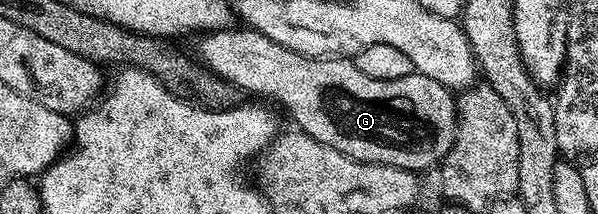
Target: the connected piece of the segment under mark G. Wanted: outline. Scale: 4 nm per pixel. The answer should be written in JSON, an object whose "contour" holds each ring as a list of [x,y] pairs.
{"contour":[[[250,27],[235,28],[216,29],[202,34],[198,38],[198,60],[206,68],[210,69],[216,77],[221,77],[224,81],[228,81],[230,85],[234,85],[236,90],[243,92],[244,89],[247,93],[256,93],[259,97],[268,97],[269,100],[276,101],[299,124],[296,126],[302,132],[308,133],[313,139],[317,139],[317,143],[325,143],[329,147],[341,151],[346,157],[352,157],[358,161],[368,161],[374,165],[392,165],[393,167],[401,167],[412,171],[427,169],[430,165],[432,167],[438,166],[442,162],[443,156],[453,147],[457,123],[459,122],[459,116],[455,113],[456,98],[453,96],[452,90],[448,89],[446,85],[437,83],[437,79],[429,79],[425,74],[416,72],[405,75],[405,79],[369,79],[369,75],[357,71],[354,60],[344,59],[339,55],[334,57],[306,57],[297,51],[289,51],[289,47],[281,47],[281,43],[273,43],[273,39],[261,35],[256,29]]]}

